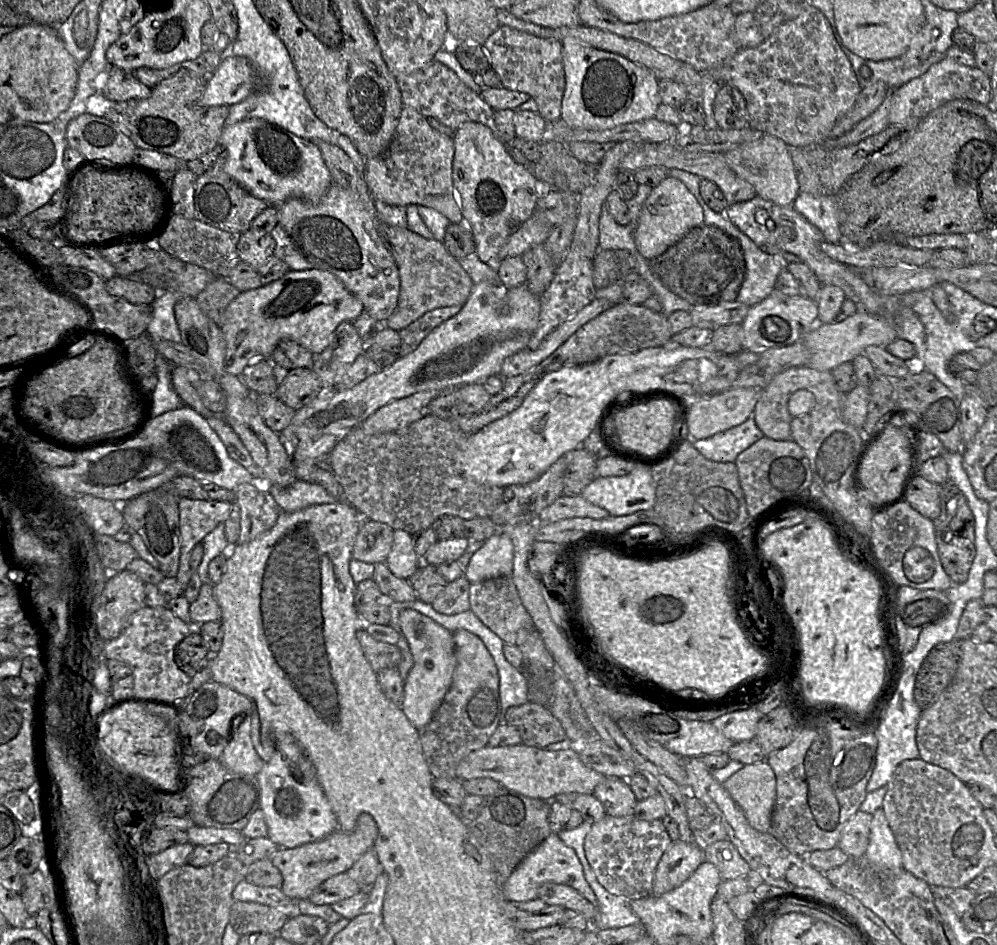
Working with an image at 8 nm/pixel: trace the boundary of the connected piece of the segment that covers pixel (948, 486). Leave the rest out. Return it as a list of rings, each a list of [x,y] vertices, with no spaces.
[[[949,478],[941,484],[940,514],[933,520],[937,551],[946,574],[953,584],[964,583],[975,557],[974,515],[963,492]]]

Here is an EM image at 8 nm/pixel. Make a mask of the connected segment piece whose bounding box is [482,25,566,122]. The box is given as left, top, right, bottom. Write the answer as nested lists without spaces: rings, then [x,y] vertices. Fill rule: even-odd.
[[[500,25],[482,46],[488,54],[490,68],[499,76],[503,88],[530,95],[538,105],[538,113],[546,122],[561,119],[561,104],[566,82],[563,47],[560,41]]]

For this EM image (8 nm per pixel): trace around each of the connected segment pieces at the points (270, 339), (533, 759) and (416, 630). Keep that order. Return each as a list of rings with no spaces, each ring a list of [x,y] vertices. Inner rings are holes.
[[[319,269],[290,270],[276,281],[240,292],[229,303],[220,324],[217,324],[226,342],[224,369],[229,374],[239,376],[247,365],[256,360],[270,360],[278,343],[285,339],[297,342],[314,355],[319,354],[329,345],[342,322],[353,322],[363,311],[362,303],[333,274]]]
[[[519,744],[505,747],[485,746],[471,752],[457,765],[456,778],[461,781],[491,778],[502,787],[524,796],[552,801],[560,794],[592,794],[605,776],[585,766],[574,750],[549,751]]]
[[[413,609],[400,612],[399,631],[413,659],[404,679],[404,698],[400,708],[411,724],[420,730],[432,718],[451,686],[456,667],[453,633]]]

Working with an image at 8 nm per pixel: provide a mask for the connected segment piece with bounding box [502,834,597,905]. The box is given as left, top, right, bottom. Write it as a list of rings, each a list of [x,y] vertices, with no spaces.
[[[551,834],[523,859],[506,881],[502,892],[511,903],[530,901],[537,899],[538,889],[544,883],[571,887],[592,904],[597,904],[597,898],[584,877],[583,867],[576,852],[568,847],[558,834]]]

